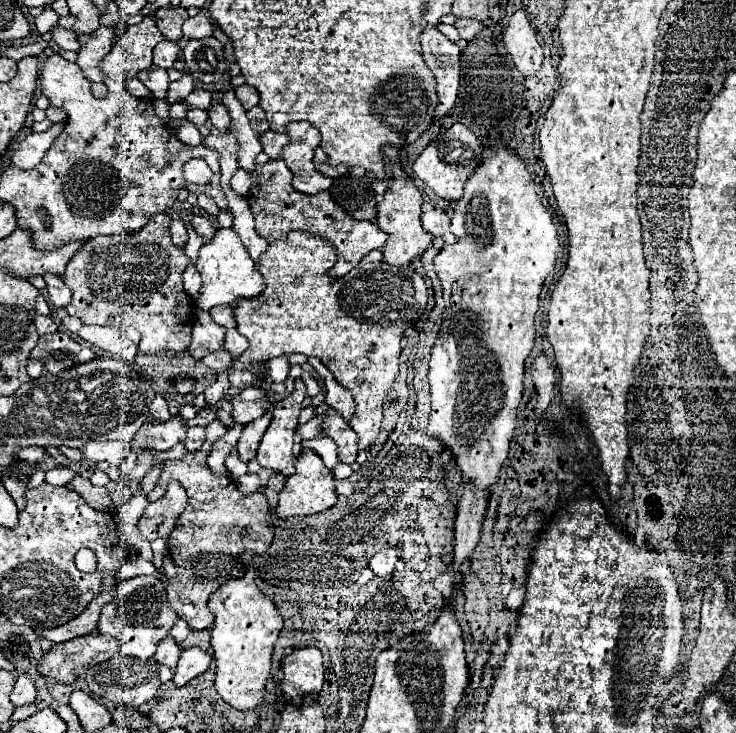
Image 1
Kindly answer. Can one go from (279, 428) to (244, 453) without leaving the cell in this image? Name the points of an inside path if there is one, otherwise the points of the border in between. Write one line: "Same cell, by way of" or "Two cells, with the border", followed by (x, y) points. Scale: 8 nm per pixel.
Two cells, with the border (256, 458), (260, 441), (272, 422), (272, 414), (269, 412)

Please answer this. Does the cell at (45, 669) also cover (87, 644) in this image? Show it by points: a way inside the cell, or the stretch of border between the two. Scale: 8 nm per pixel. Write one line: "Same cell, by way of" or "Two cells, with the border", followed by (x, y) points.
Same cell, by way of (72, 649)

